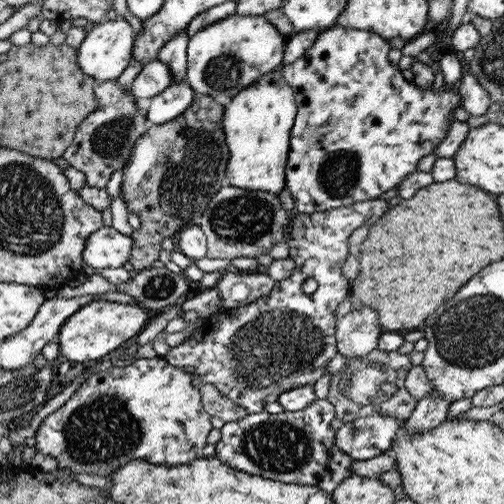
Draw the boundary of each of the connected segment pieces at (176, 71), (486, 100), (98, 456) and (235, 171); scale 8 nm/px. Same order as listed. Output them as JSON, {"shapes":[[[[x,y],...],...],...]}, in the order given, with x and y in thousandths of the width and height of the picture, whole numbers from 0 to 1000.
{"shapes":[[[[361,58],[313,99],[313,119],[337,133],[341,163],[365,161],[369,155],[373,85],[373,58]]],[[[921,147],[903,173],[913,188],[917,212],[933,222],[937,232],[960,230],[968,222],[968,210],[978,198],[968,181],[952,169],[944,149]]],[[[321,708],[276,710],[246,726],[234,722],[212,722],[190,742],[179,746],[171,758],[165,758],[147,784],[119,812],[97,821],[79,841],[69,859],[71,887],[83,901],[105,905],[115,917],[115,929],[137,931],[141,940],[171,938],[194,940],[194,944],[220,942],[234,927],[266,911],[286,911],[302,921],[313,923],[359,923],[381,917],[383,913],[405,907],[405,887],[411,883],[409,869],[421,853],[419,825],[405,813],[399,800],[397,770],[381,762],[381,742],[365,736],[361,730],[339,724]]],[[[554,135],[524,147],[504,167],[460,190],[444,210],[442,258],[456,302],[446,339],[454,369],[554,389],[567,367],[565,337],[589,214],[583,183]]]]}

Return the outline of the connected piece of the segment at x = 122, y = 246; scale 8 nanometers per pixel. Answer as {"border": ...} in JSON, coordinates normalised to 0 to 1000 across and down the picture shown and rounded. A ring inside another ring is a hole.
{"border":[[[206,448],[171,472],[167,522],[190,538],[240,532],[256,520],[262,484],[258,466],[242,464],[222,448]]]}

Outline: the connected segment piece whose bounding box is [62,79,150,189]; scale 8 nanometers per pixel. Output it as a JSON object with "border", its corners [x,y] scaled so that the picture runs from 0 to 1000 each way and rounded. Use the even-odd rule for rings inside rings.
{"border":[[[230,157],[200,161],[187,177],[194,214],[155,250],[145,286],[123,306],[123,313],[171,347],[177,369],[210,375],[222,345],[256,325],[272,278],[296,258],[298,246],[292,222],[274,214],[272,194],[258,175],[246,175]]]}

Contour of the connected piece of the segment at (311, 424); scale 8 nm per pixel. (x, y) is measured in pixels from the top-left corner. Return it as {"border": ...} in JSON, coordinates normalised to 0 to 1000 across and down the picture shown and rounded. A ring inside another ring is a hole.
{"border":[[[629,792],[605,812],[591,815],[565,813],[552,821],[536,821],[524,813],[508,821],[488,821],[484,829],[450,837],[440,845],[440,867],[427,881],[427,905],[440,919],[504,944],[552,956],[619,962],[657,980],[675,956],[700,942],[698,917],[704,917],[690,899],[675,895],[663,883],[669,853],[663,853],[655,841],[665,827],[663,804],[649,792]]]}

